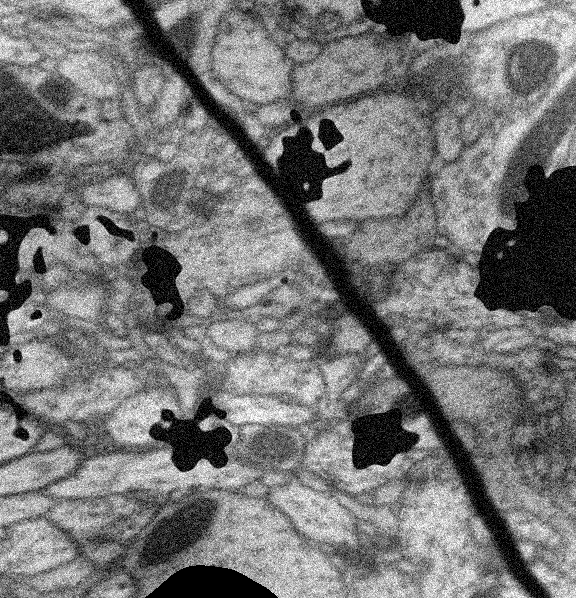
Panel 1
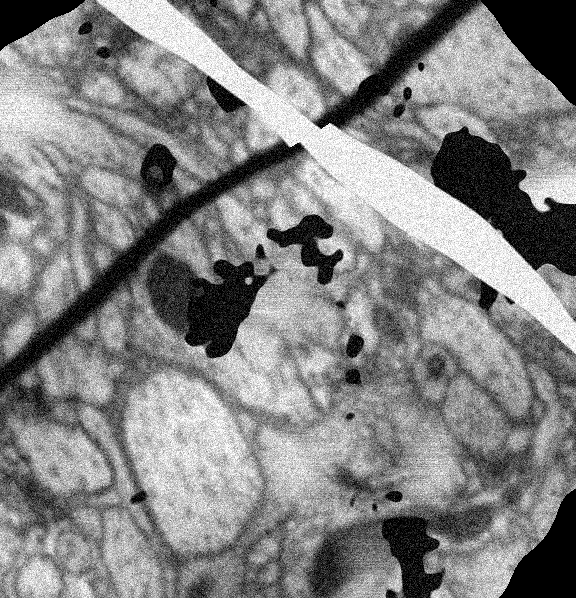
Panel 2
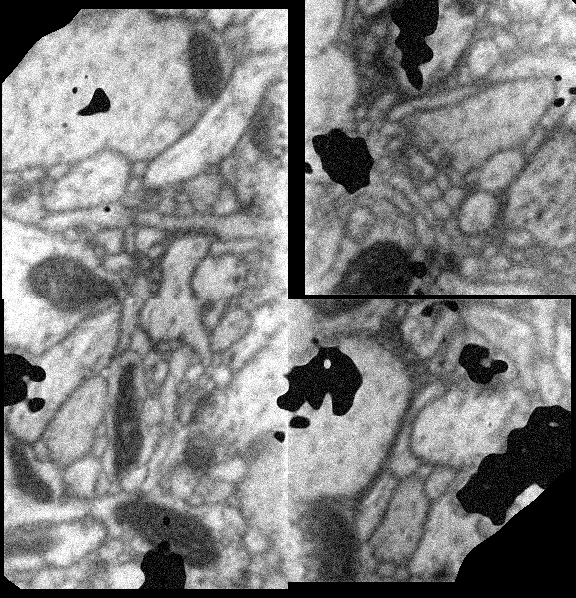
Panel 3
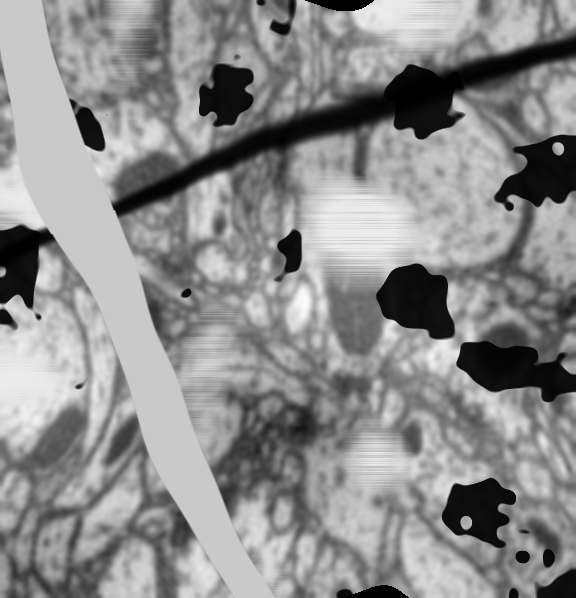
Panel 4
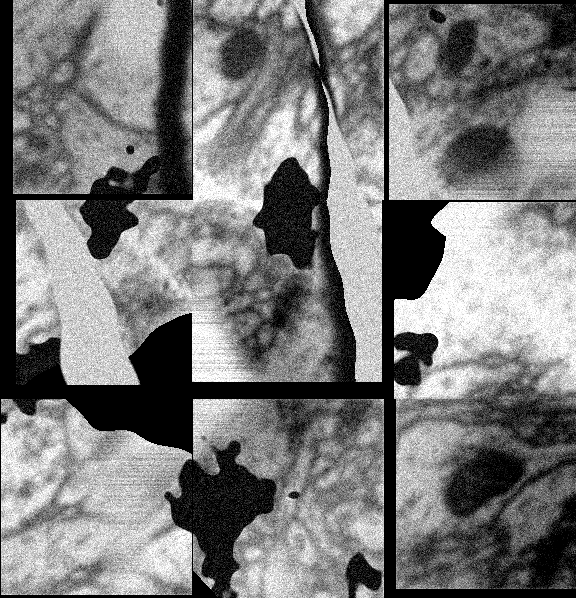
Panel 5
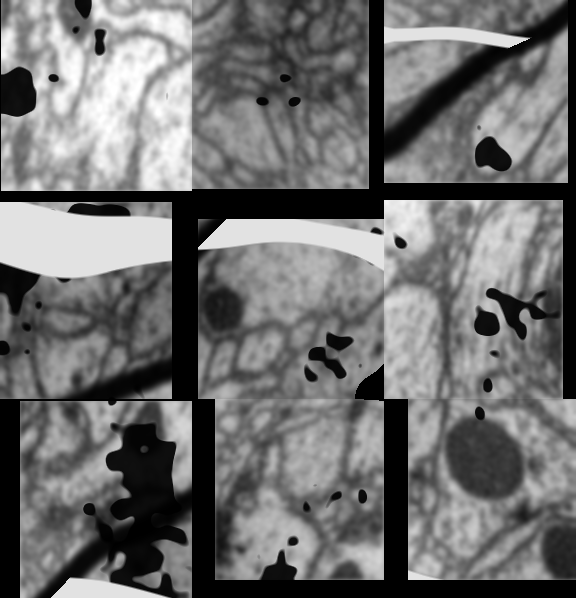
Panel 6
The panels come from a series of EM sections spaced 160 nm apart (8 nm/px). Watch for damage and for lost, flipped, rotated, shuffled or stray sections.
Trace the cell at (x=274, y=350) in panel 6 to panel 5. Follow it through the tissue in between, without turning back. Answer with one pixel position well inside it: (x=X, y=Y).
(x=236, y=2)

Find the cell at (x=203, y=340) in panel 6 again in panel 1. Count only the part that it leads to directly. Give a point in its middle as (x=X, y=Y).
(x=3, y=511)

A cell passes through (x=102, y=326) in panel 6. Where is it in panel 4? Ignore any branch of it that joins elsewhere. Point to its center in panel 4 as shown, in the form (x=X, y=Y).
(x=447, y=584)

